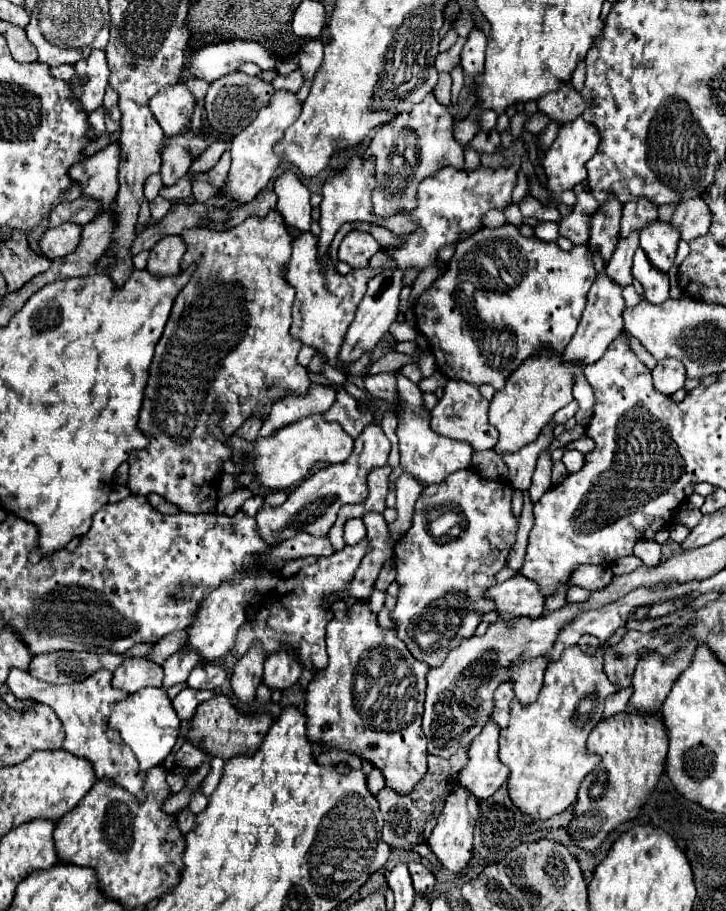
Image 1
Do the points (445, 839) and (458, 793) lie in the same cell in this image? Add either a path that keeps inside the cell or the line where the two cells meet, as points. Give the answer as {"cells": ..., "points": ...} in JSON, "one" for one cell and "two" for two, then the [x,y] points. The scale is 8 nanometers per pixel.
{"cells":"one","points":[[461,823]]}

